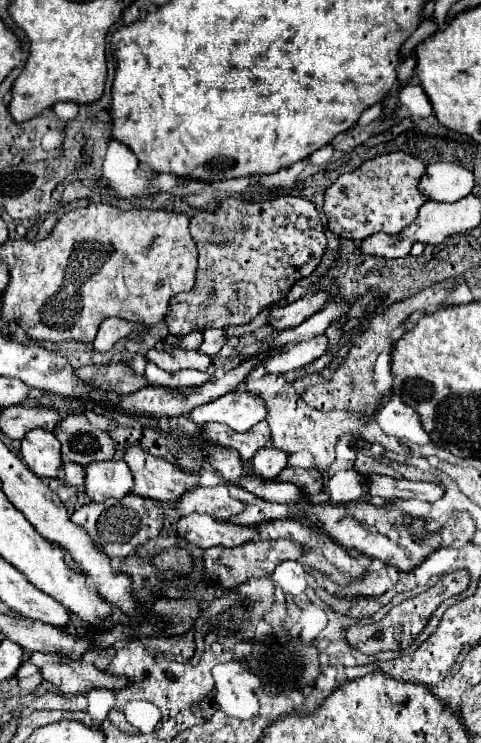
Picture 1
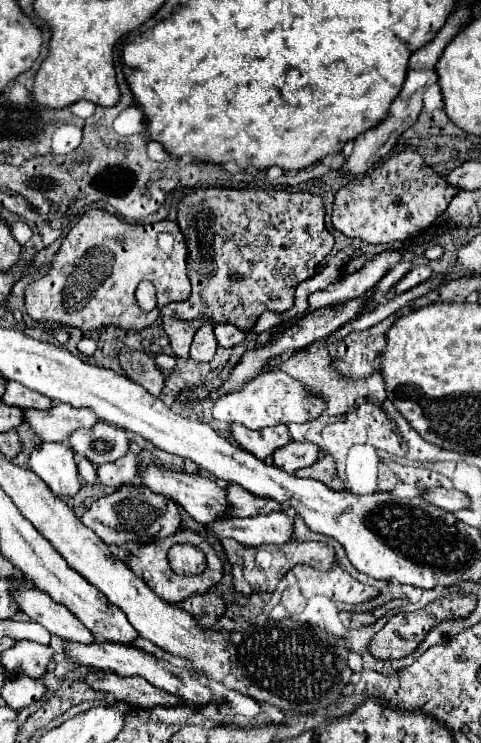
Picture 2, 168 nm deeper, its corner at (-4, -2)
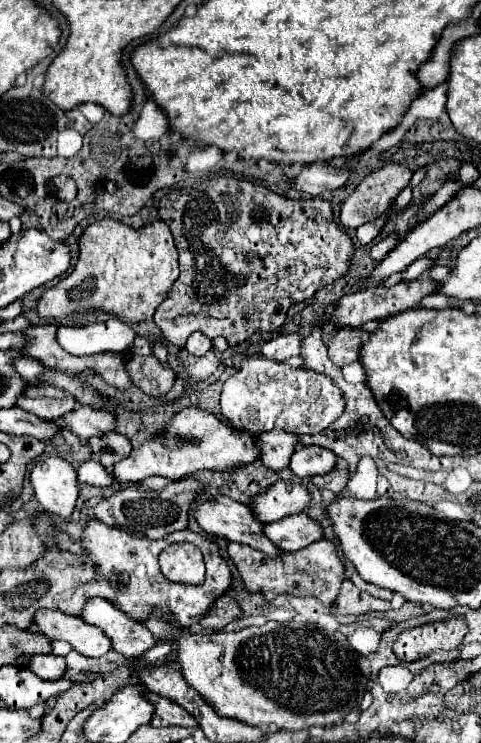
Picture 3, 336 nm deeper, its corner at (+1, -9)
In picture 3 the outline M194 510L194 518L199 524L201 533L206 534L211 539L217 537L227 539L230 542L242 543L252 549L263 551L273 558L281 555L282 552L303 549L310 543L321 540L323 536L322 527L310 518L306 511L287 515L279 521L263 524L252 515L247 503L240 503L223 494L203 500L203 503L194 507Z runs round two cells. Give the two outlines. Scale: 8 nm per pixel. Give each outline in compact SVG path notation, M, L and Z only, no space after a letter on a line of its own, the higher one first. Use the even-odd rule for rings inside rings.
M217 495L194 507L194 518L199 524L199 531L206 534L211 539L214 537L227 539L230 542L242 543L252 549L263 551L266 555L275 558L281 555L282 551L276 550L275 544L263 534L263 523L252 515L248 504L240 503L227 497L227 495Z
M306 511L263 524L263 534L282 552L298 551L322 539L322 527Z

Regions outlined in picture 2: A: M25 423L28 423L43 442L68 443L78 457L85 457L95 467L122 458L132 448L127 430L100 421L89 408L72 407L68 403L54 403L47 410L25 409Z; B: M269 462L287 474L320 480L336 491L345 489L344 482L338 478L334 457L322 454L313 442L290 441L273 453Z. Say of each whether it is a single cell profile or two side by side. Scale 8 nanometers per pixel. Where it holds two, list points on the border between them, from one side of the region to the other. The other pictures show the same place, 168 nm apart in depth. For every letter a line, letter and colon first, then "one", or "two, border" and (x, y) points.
A: two, border (99, 421), (88, 428), (77, 428), (68, 437), (68, 442)
B: two, border (322, 454), (310, 466), (300, 468), (295, 474)

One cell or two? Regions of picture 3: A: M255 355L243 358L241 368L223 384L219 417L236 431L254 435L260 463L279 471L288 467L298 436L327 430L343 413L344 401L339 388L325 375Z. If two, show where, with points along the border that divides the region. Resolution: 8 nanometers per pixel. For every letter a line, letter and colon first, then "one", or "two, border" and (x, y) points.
A: two, border (298, 435), (282, 429), (273, 429), (259, 432), (254, 436)

